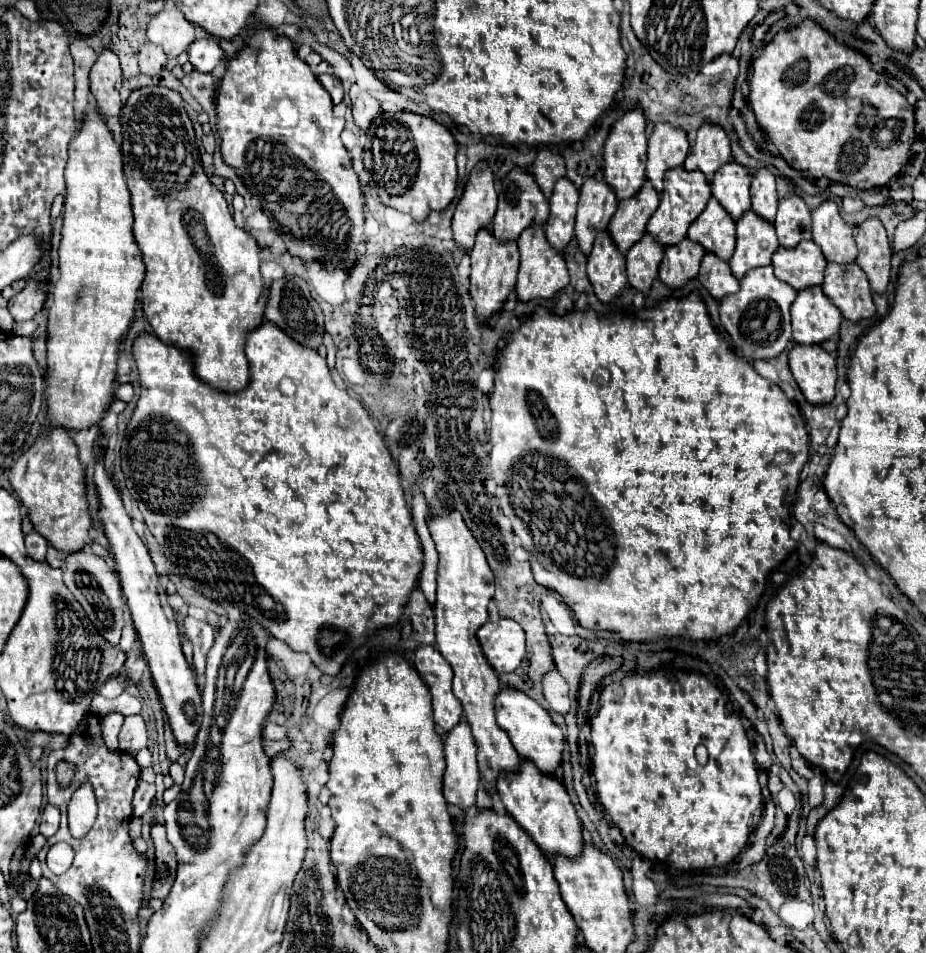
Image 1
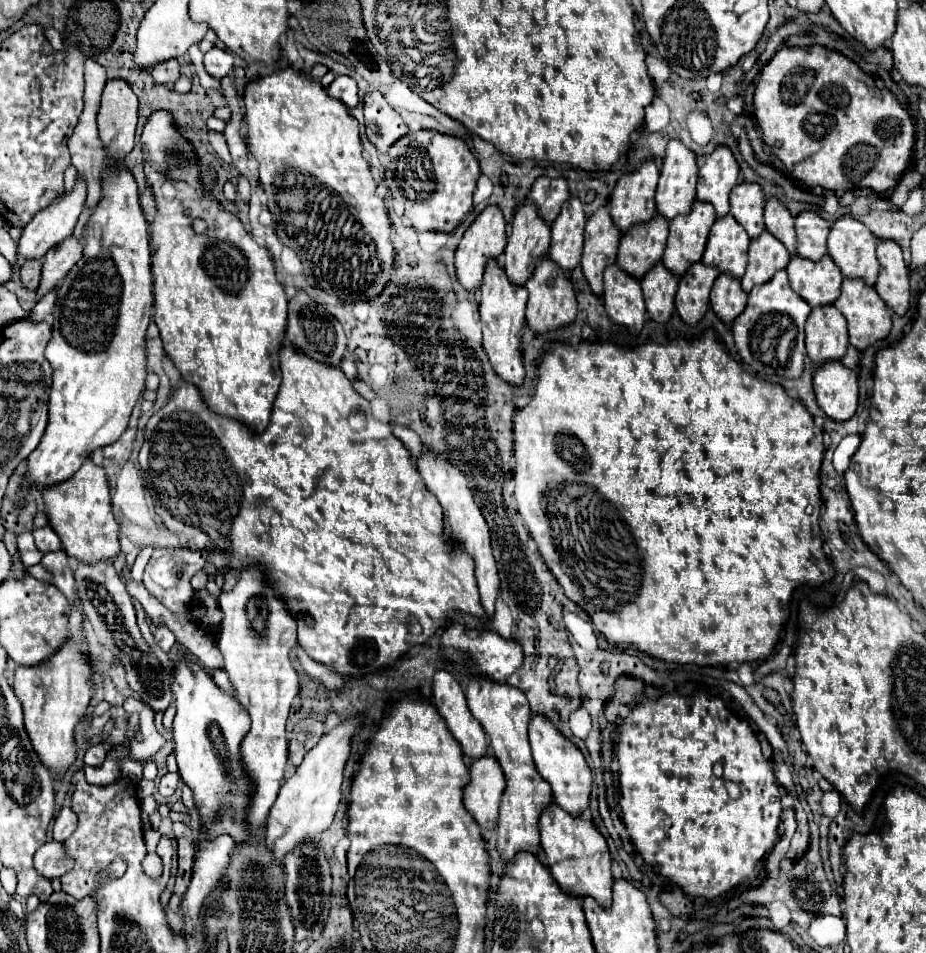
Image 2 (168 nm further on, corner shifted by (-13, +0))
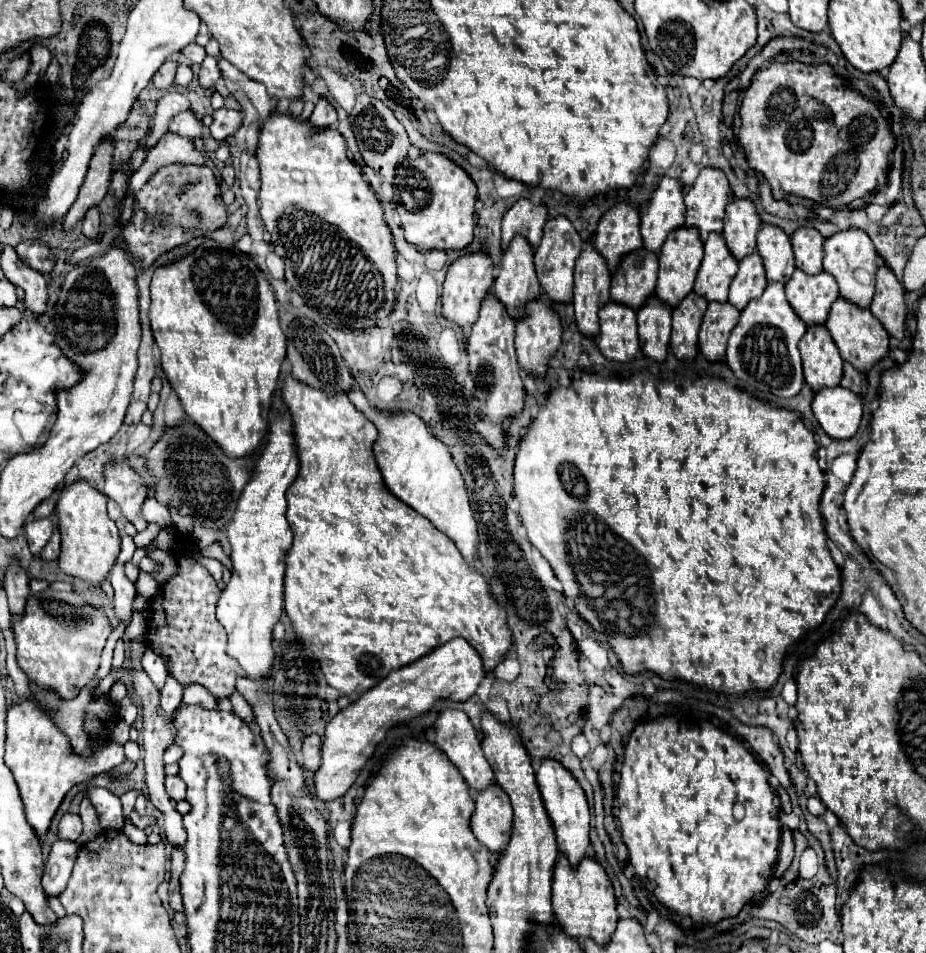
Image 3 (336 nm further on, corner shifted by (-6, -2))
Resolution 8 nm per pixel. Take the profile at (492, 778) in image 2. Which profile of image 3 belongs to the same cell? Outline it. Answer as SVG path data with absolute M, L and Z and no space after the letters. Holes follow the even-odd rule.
M494 784L494 788L486 788L476 796L476 812L472 816L474 836L494 854L506 848L506 840L510 840L510 820L512 808L506 792Z

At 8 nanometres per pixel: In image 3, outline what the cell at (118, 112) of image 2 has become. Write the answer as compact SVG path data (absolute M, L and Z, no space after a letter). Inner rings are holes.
M104 140L96 148L96 154L94 154L88 174L86 174L86 180L80 188L80 194L64 218L64 234L68 234L68 230L74 228L78 220L82 220L82 216L86 214L86 210L90 206L98 204L106 196L106 190L108 190L108 184L112 178L112 172L110 172L112 150L114 150L114 146L110 140Z

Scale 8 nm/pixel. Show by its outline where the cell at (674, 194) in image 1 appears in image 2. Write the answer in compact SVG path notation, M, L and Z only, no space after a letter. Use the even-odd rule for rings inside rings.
M695 200L689 214L679 214L669 222L669 240L665 246L663 264L671 272L683 276L693 262L701 260L715 218L713 204Z

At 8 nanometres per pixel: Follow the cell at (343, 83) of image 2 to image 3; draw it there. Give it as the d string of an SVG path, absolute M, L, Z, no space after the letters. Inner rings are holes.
M320 98L316 108L314 108L314 112L312 112L312 116L310 116L310 126L316 128L316 130L324 130L324 128L334 126L336 120L338 120L336 110L328 104L328 100Z

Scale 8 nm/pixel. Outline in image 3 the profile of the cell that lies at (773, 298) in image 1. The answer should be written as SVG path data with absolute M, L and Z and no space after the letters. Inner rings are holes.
M770 282L764 294L756 300L750 300L742 310L740 320L728 340L726 364L740 382L758 392L762 398L792 398L800 394L804 384L798 352L798 342L802 340L804 332L806 324L794 316L794 310L784 296L784 284Z

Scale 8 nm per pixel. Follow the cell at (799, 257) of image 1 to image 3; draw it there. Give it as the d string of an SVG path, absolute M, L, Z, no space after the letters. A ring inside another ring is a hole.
M796 270L786 284L786 298L806 326L826 324L826 316L838 296L838 284L828 272L810 276Z

